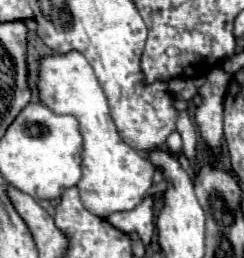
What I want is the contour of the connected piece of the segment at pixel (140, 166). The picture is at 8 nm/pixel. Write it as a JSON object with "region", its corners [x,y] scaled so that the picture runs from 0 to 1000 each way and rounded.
{"region":[[[328,202],[221,209],[164,233],[164,310],[156,310],[164,388],[230,442],[295,442],[328,473],[328,512],[344,535],[336,574],[336,690],[320,705],[328,775],[344,806],[410,845],[443,845],[459,822],[549,814],[623,721],[631,636],[598,620],[590,597],[541,581],[475,504],[459,473],[434,364]]]}

